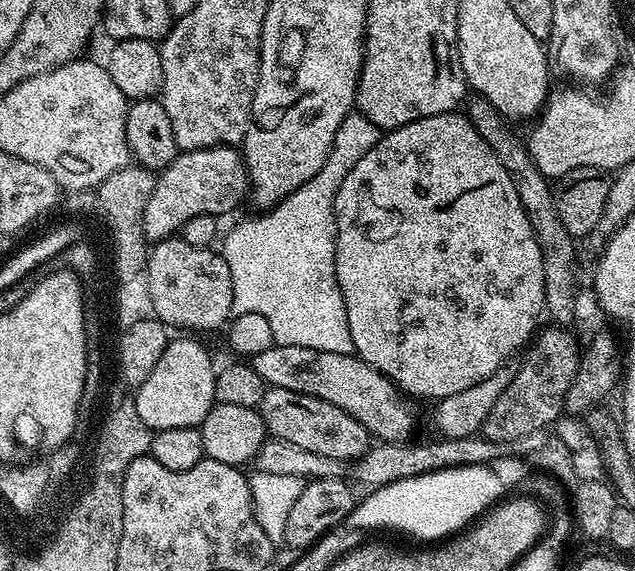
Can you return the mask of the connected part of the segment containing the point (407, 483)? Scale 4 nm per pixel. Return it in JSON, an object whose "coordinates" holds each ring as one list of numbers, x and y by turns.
{"coordinates":[[502,458,490,463,471,465,470,467,447,468,446,471,428,472,411,479,395,480,394,483,371,490,366,499,361,498,345,524,370,533,372,529,398,531,424,543,432,543,446,539,467,528,474,520,488,511,493,505,513,492,528,472,527,464,519,458]]}

